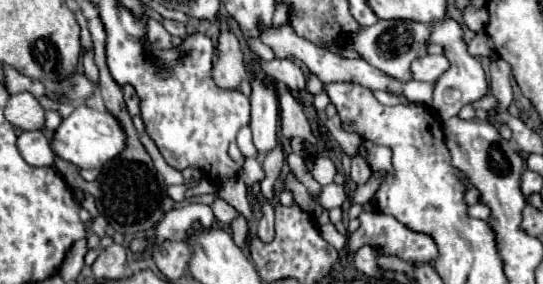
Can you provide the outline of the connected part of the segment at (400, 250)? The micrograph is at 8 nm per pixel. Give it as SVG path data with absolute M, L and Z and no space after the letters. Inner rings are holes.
M363 210L359 216L359 228L355 232L349 234L349 242L347 242L347 252L349 256L353 256L361 246L371 246L371 248L379 248L385 256L397 256L405 262L409 262L411 266L415 262L433 262L437 258L437 246L433 242L431 236L427 234L419 234L409 230L407 226L403 226L397 218L387 216L387 214L379 214L379 212L367 212Z

